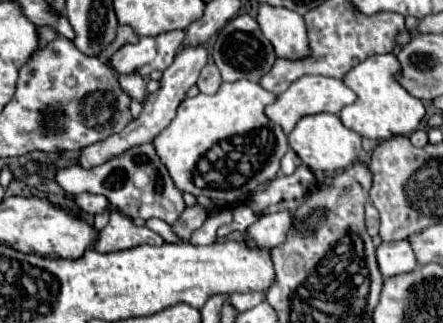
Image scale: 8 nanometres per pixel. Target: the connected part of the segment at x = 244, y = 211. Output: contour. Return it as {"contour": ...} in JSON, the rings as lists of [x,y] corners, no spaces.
{"contour":[[[239,205],[232,210],[233,221],[230,226],[227,226],[227,230],[224,229],[218,230],[218,236],[228,236],[234,231],[244,231],[246,230],[253,222],[257,220],[257,216],[253,214],[253,211],[247,205]]]}

